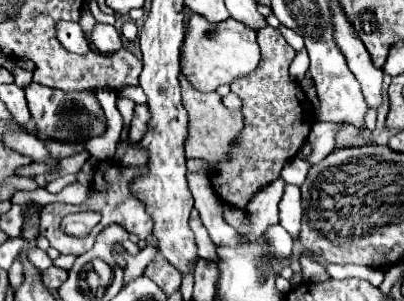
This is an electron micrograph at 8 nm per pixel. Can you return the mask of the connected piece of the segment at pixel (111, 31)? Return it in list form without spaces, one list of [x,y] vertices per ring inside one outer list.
[[[95,24],[91,34],[93,44],[99,48],[99,52],[115,52],[121,48],[121,34],[115,26],[109,24]]]

